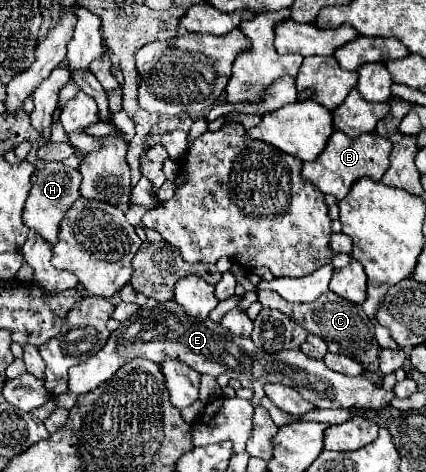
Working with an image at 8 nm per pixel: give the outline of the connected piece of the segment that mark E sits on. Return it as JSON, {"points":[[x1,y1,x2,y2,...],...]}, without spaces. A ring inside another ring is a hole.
{"points":[[148,299,148,307,142,307,144,315,136,317,136,321,122,323,116,331,112,331,108,343,86,363,74,365,70,369,68,387,72,393,82,395,96,389,100,383,110,379,126,361,144,357,156,363,166,361,166,357,178,357,198,373,206,373,212,377,228,375,238,379,242,387,250,387,254,391,254,399,262,399,262,387,266,383,282,383,298,389,306,401,310,401,318,409,332,407,356,407,356,409,386,409,394,397,394,391,382,393,382,387,372,385,364,377,346,377,342,373,330,371,324,361,314,361,306,357,300,349,286,349,278,353,266,353,258,349,250,337,234,335,224,329,220,323,212,319,190,319,190,315,178,305,174,299,158,303,156,299]]}

